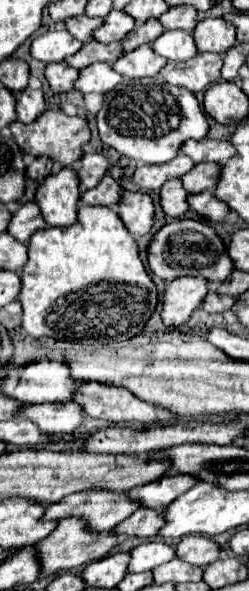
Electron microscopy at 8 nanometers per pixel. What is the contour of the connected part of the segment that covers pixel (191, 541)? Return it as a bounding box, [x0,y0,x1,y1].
[177,536,219,566]

